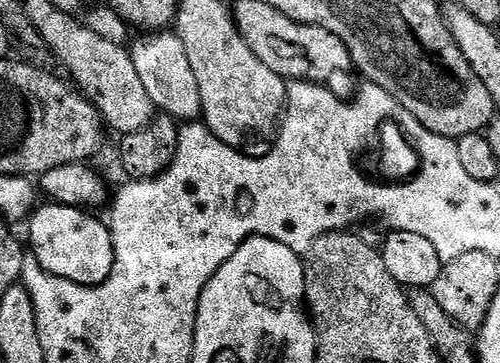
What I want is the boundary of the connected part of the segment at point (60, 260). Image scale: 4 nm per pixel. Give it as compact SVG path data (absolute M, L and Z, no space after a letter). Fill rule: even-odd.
M40 205L29 219L33 256L53 276L70 278L82 286L100 286L115 267L112 227L106 221L98 222L91 215L94 213L78 206L46 205Z

